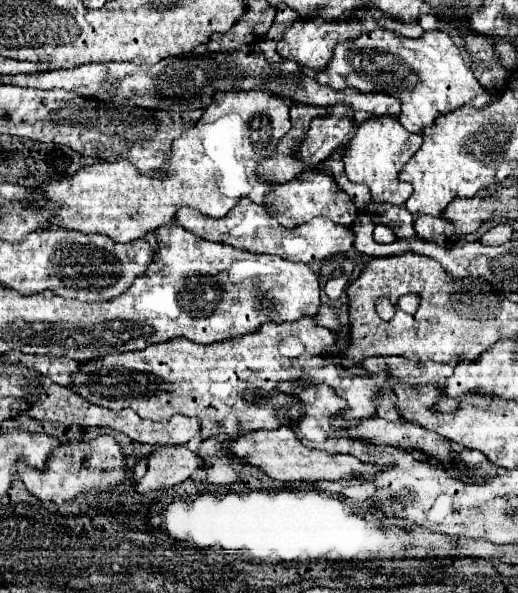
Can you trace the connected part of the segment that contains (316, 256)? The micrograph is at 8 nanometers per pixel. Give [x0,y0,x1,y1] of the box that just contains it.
[173,198,355,265]

